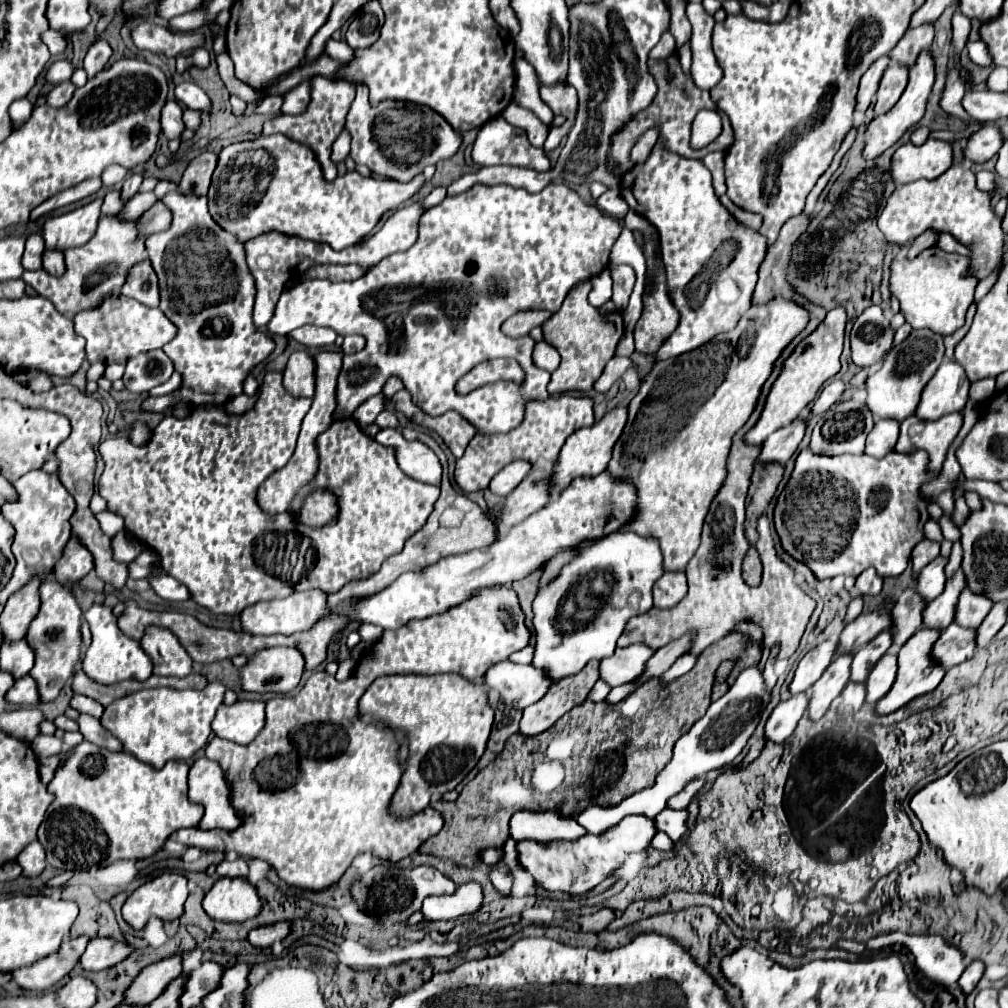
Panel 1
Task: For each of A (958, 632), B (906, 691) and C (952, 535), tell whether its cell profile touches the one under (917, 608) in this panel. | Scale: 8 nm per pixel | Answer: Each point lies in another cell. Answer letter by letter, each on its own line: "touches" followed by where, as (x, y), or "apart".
A: apart
B: touches (911, 636)
C: apart

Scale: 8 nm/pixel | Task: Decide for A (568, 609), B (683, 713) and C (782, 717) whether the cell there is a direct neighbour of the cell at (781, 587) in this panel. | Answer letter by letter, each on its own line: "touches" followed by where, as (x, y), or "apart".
A: touches (628, 621)
B: touches (730, 633)
C: apart

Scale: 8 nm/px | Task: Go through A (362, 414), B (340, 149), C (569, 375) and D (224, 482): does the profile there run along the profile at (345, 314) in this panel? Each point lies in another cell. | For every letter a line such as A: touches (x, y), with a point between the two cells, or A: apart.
A: touches (363, 401)
B: apart
C: touches (569, 292)
D: touches (344, 416)

